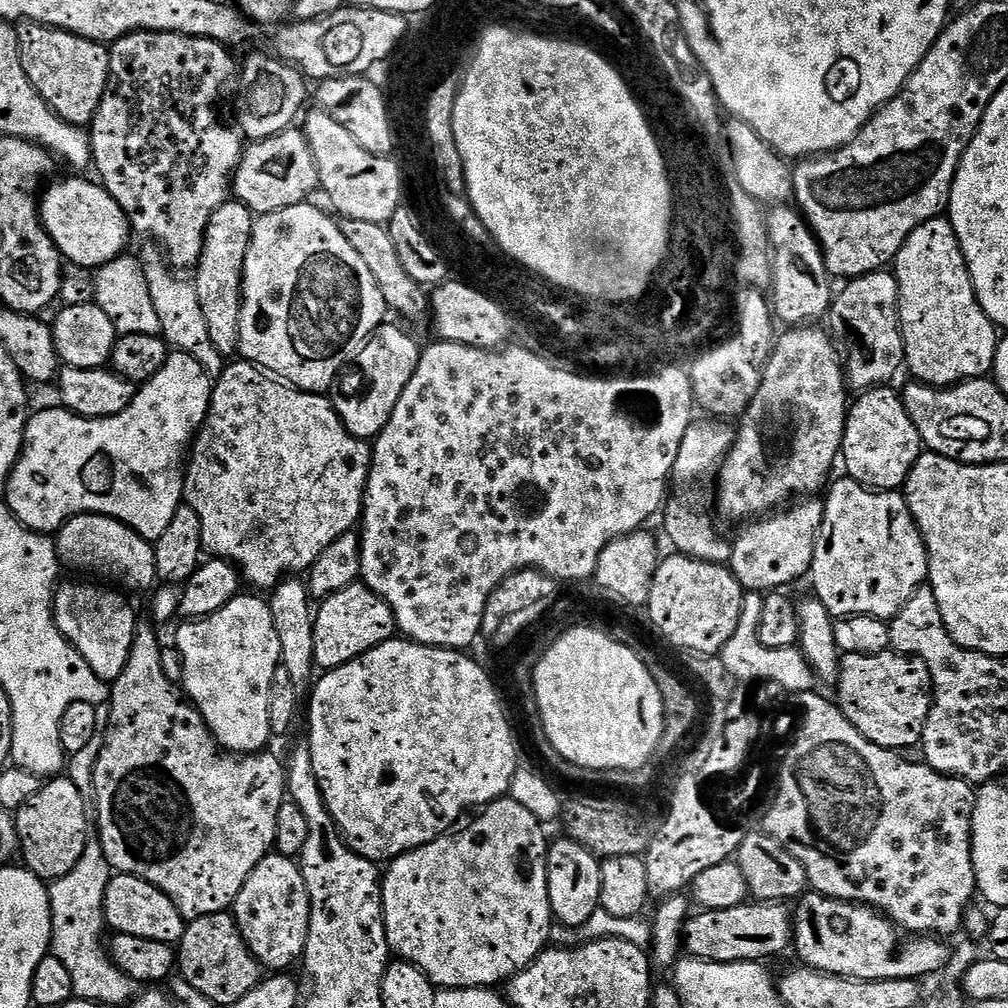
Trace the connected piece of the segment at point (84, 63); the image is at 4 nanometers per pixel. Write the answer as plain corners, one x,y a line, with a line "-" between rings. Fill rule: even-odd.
33,20
15,25
22,70
38,90
38,94
54,110
58,118
76,128
87,129
98,114
98,108
108,85
112,57
105,45
75,36
61,28
47,28

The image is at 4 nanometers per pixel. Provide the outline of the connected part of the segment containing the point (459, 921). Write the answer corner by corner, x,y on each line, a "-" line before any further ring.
511,798
494,800
481,812
484,813
473,824
466,825
461,832
453,831
451,834
440,836
428,844
423,844
420,848
415,848
397,856
395,860
387,865
388,872
386,868
382,876
384,925
388,935
388,947
399,959
407,960
409,964
422,969
437,989
486,988
503,985
511,980
516,973
528,967
541,952
545,951
550,940
550,933
554,923
552,907
550,906
550,894
548,893
548,850
550,840
549,837
544,837
544,832
540,829
543,828
541,821
536,820
534,814
530,814
530,810
526,810
526,806
522,806
517,800

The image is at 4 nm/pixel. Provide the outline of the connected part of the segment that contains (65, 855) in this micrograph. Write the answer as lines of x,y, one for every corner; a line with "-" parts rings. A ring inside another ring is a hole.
52,778
41,783
38,794
20,807
14,819
18,852
21,857
24,855
23,863
28,871
45,882
51,882
70,874
70,870
78,866
78,858
82,858
82,850
86,850
90,839
90,818
74,782
67,778

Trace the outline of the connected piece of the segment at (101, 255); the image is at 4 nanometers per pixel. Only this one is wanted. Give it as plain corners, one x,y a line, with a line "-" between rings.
60,180
51,184
39,201
40,222
67,263
97,270
127,249
124,247
130,237
128,216
103,184
91,184
88,180

